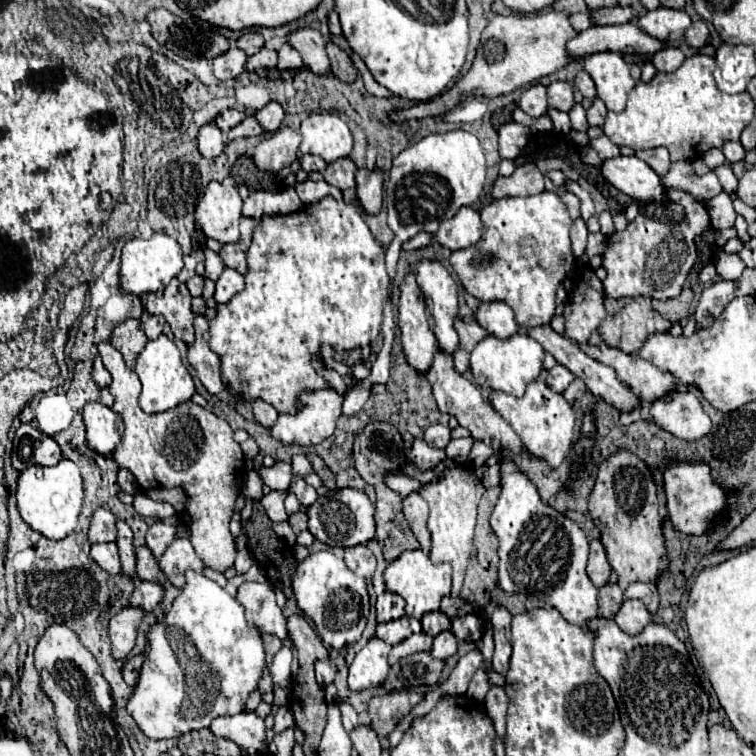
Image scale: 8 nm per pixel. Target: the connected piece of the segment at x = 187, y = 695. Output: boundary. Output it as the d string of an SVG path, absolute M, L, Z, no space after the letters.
M193 571L187 573L187 585L173 601L171 611L149 629L147 639L147 659L141 667L139 683L129 699L127 709L149 739L181 737L183 733L209 727L213 717L239 713L241 709L245 709L249 693L257 689L261 671L265 667L261 633L245 625L245 609L241 609L241 603L225 589L221 589L215 581Z

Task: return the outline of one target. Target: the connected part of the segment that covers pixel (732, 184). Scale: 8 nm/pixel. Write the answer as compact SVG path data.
M722 165L717 167L714 172L718 176L721 184L723 185L723 190L732 194L735 193L738 187L738 179L732 171L730 165Z

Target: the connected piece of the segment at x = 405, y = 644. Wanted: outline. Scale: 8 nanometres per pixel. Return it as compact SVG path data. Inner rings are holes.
M413 633L405 641L401 641L401 643L397 643L397 645L391 647L389 665L397 663L399 659L403 659L407 655L413 655L413 653L419 653L419 651L429 651L431 645L433 645L433 637L429 637L425 633Z

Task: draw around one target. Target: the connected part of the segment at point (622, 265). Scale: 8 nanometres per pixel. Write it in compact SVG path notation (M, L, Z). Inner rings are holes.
M673 189L669 195L675 203L685 207L683 223L659 223L655 219L639 215L627 225L625 231L615 231L611 237L607 237L607 249L603 253L603 267L607 269L607 279L603 285L607 297L649 297L667 301L681 293L687 273L691 271L697 257L695 237L709 227L709 215L705 205L693 201L689 193Z

